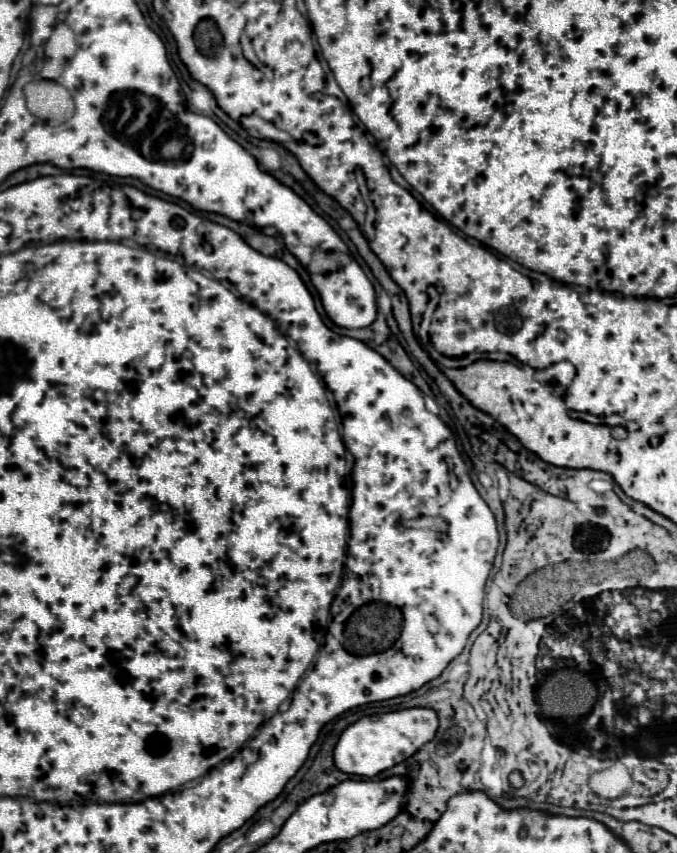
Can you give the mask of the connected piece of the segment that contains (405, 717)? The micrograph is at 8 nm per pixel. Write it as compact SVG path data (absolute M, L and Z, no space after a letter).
M409 707L401 711L391 711L391 713L379 715L377 719L361 717L341 733L333 751L335 765L343 773L375 777L381 771L389 769L391 765L405 761L421 745L431 741L437 733L437 727L439 727L439 717L429 707Z

